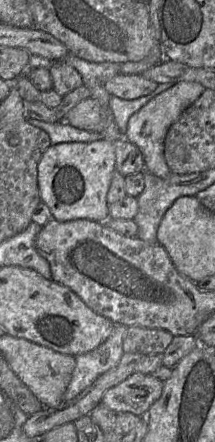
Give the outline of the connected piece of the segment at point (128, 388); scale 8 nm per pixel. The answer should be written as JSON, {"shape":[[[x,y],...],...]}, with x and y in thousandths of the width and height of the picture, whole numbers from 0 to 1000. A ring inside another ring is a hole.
{"shape":[[[623,842],[502,880],[470,914],[540,937],[600,932],[674,941],[698,919],[744,900],[758,876],[763,867],[707,846]]]}

